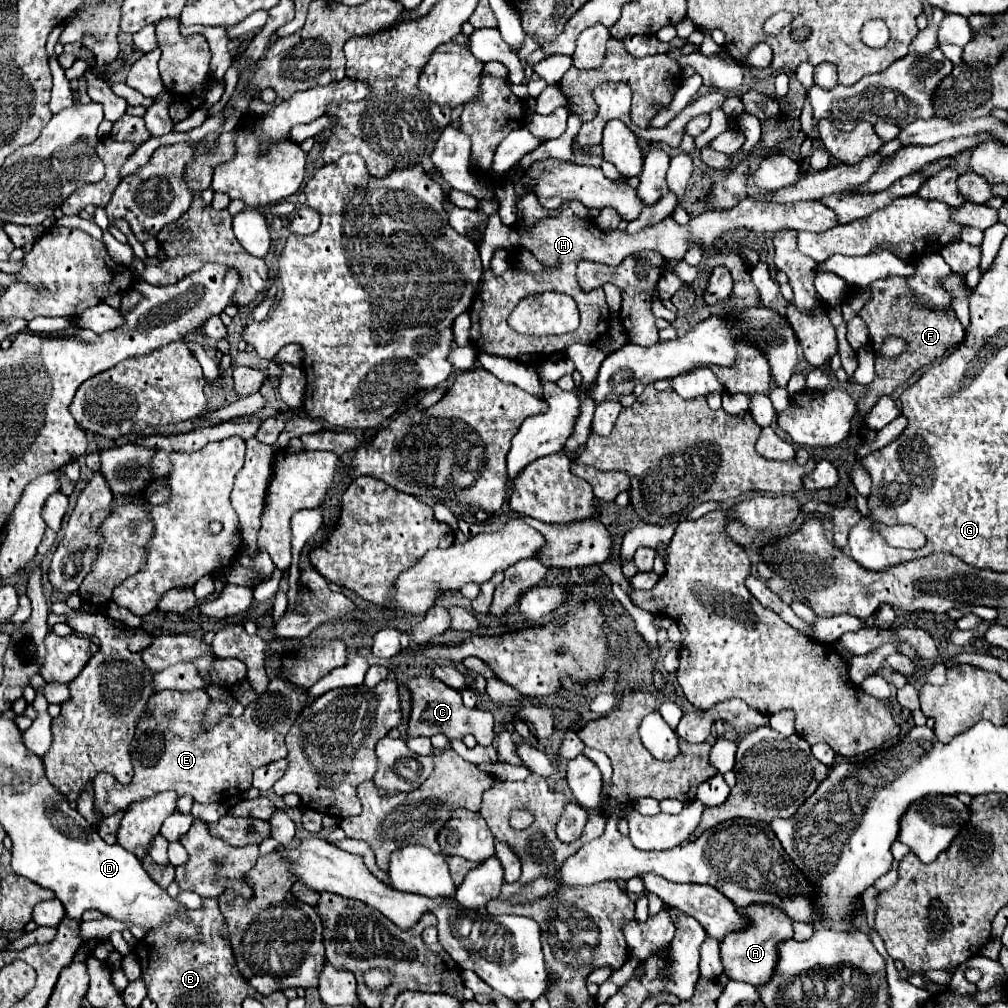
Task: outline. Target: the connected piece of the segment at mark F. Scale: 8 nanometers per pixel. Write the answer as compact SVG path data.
M889 277L889 279L877 280L868 287L869 291L873 291L871 301L865 305L865 309L859 311L859 315L863 317L863 321L867 323L869 331L871 331L871 347L875 349L875 345L879 345L881 339L889 337L889 335L903 337L909 343L909 347L895 361L881 361L881 357L875 357L877 377L873 379L871 385L867 385L865 397L859 397L859 401L857 401L861 415L869 413L879 397L891 395L915 371L929 367L939 357L945 357L965 339L965 329L961 327L953 309L939 313L939 311L929 311L925 307L919 307L911 301L911 293L907 289L905 277Z

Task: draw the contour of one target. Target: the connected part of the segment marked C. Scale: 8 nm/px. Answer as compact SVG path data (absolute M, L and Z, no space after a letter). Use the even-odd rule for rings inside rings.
M413 677L413 679L409 679L409 691L413 693L413 709L411 709L407 735L431 737L435 733L443 733L445 737L463 739L467 733L471 733L479 745L483 745L483 747L491 745L491 741L495 737L493 713L483 711L483 709L467 709L463 705L461 693L457 689L449 689L445 683L433 679L433 677Z

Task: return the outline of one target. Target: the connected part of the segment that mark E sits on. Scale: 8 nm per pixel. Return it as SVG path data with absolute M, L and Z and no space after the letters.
M269 675L269 685L267 691L257 697L257 701L251 701L243 715L233 719L223 717L217 725L205 729L205 709L211 705L211 697L207 695L205 689L195 689L195 691L159 691L147 701L147 713L143 713L137 719L137 729L135 737L131 741L129 753L131 753L131 763L133 763L133 781L129 785L117 783L117 779L109 773L99 773L95 777L95 805L101 809L103 817L117 813L119 809L127 809L131 803L147 799L159 791L165 789L175 789L179 795L191 793L195 801L199 803L225 803L227 799L235 795L243 795L251 787L253 779L253 769L267 765L271 761L283 759L287 755L285 749L285 735L299 717L299 713L309 705L309 695L307 689L299 689L291 685L289 681L281 679L279 675Z

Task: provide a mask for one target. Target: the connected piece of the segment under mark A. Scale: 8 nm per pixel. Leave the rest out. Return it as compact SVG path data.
M753 905L739 911L745 913L753 921L753 925L747 927L745 931L729 933L729 937L721 941L721 961L729 979L761 987L761 985L767 985L773 977L773 969L777 965L779 943L785 941L787 937L789 939L793 937L791 919L781 909L775 909L769 905Z

